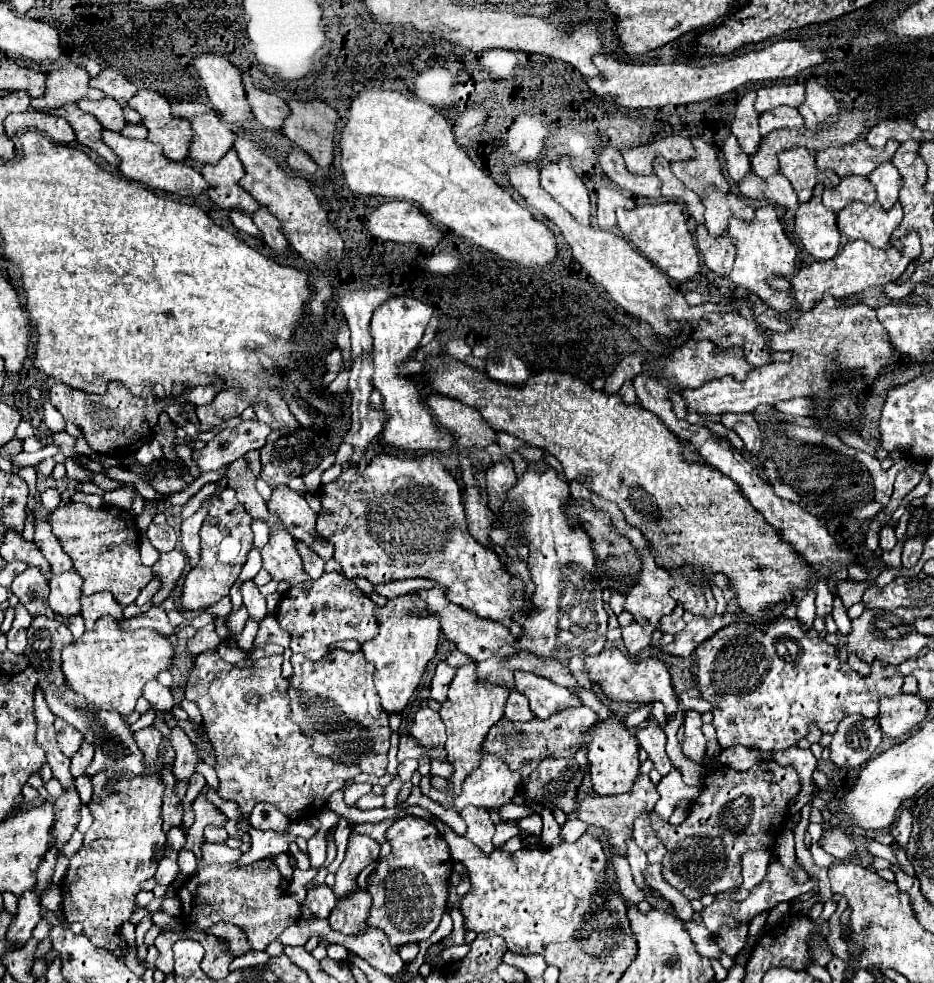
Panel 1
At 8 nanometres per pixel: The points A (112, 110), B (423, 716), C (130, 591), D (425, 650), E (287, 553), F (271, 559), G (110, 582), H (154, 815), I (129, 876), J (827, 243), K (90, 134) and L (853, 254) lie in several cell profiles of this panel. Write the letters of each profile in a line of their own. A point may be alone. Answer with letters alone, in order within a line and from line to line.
A
B
C G
D
E F
H I
J
K
L

